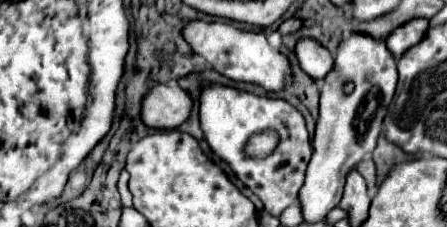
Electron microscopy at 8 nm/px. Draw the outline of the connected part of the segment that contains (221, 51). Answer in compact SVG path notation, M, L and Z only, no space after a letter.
M194 19L184 21L182 33L194 53L202 55L220 75L232 81L252 83L266 91L280 91L284 87L284 81L292 77L288 59L282 53L270 49L266 35L262 31L244 31L242 27L234 27L220 21Z

